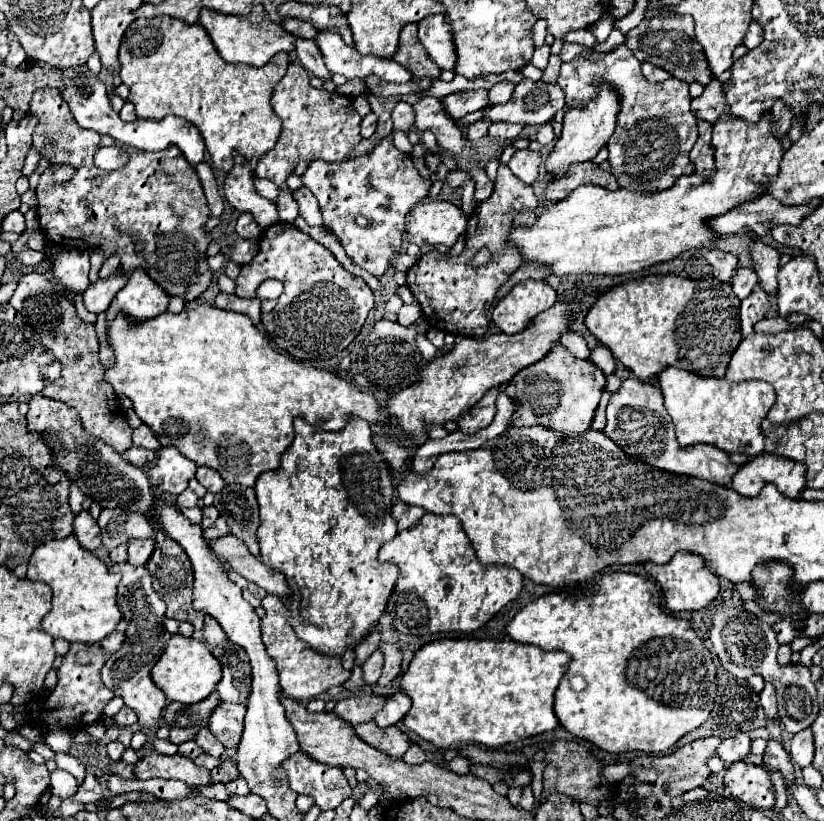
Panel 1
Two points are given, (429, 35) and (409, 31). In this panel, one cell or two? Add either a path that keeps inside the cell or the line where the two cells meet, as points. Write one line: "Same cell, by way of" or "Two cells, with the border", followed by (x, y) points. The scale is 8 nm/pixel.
Two cells, with the border (418, 23), (418, 37), (422, 47), (425, 47), (426, 53), (442, 69)

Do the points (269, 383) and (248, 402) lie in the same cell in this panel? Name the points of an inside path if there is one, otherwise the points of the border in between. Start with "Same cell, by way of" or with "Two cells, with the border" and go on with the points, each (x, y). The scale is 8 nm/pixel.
Same cell, by way of (261, 394)

